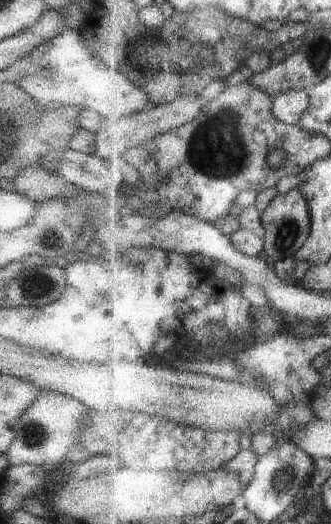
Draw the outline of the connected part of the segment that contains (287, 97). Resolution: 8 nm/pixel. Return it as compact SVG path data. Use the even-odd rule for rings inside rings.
M307 89L289 90L273 98L275 118L289 125L297 125L303 118L307 108L311 106L311 98Z

